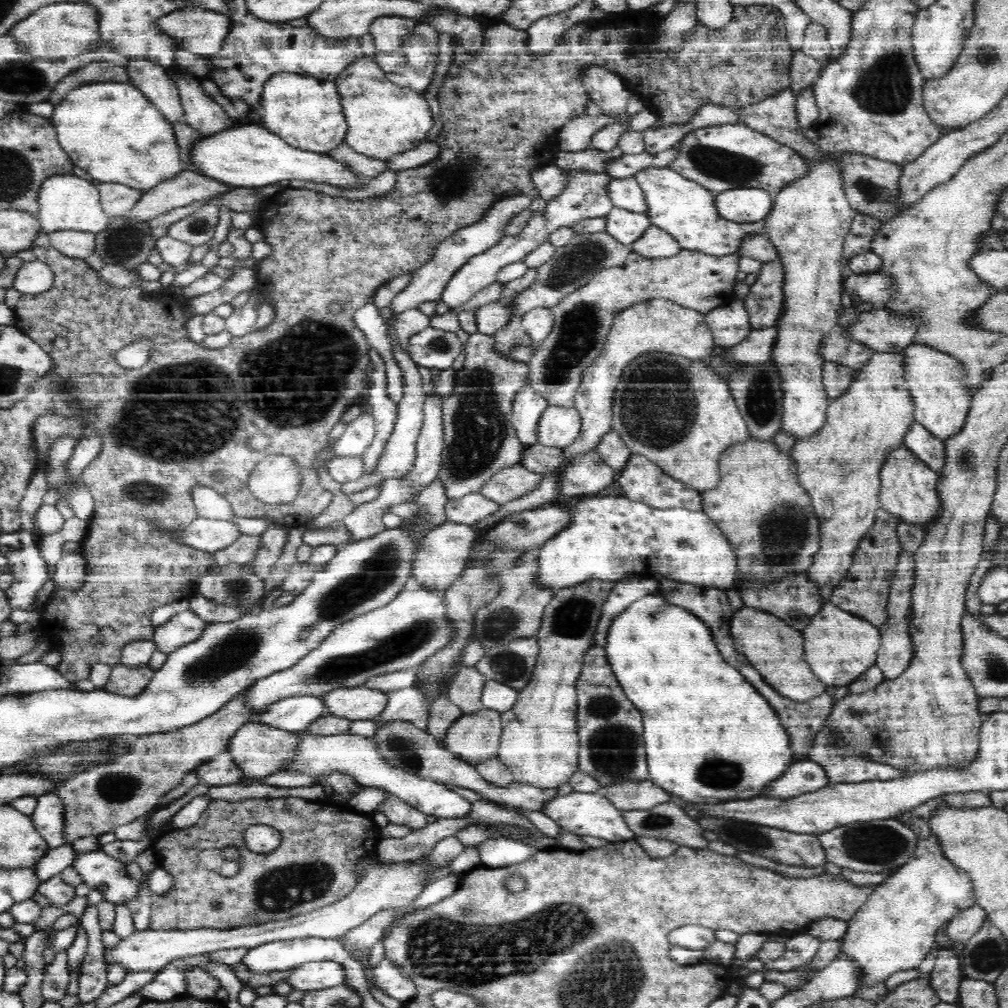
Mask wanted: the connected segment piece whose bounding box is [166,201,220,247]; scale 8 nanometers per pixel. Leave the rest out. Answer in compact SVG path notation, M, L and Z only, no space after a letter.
M214 201L205 203L194 214L172 223L166 234L194 247L206 244L214 236L219 209Z

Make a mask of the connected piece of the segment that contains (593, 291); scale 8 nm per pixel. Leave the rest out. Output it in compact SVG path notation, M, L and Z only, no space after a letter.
M680 249L678 254L669 258L644 259L631 252L621 266L596 272L585 286L550 307L555 327L528 363L529 384L548 405L575 407L584 369L600 356L618 312L650 299L664 298L705 315L726 304L723 299L732 299L740 274L740 258L738 253L716 257Z

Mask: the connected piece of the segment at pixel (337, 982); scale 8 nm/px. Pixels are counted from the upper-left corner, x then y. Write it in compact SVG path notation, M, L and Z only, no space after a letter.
M332 959L306 962L300 966L288 968L286 980L294 989L313 991L340 986L346 982L344 966Z

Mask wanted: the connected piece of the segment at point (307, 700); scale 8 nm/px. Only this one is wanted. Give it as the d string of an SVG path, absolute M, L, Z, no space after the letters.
M304 694L275 702L267 712L258 714L255 722L294 732L305 730L311 722L324 714L326 702L323 702L323 697Z

